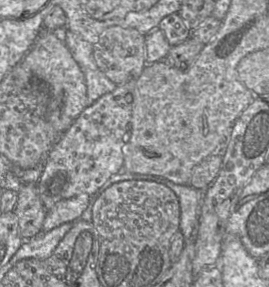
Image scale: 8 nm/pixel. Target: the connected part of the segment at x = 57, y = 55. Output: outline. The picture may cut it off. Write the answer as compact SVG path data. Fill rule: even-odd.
M43 29L18 65L27 68L49 87L54 99L53 125L58 131L68 129L87 107L87 89L83 72L62 39L61 32Z

